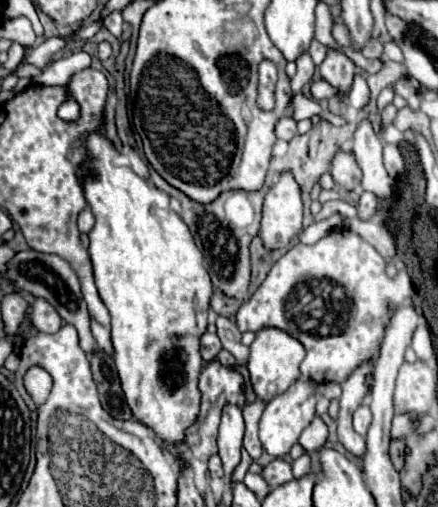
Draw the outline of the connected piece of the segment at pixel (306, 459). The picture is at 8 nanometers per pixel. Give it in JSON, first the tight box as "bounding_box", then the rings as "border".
{"bounding_box":[292,452,310,478],"border":[[[304,452],[298,460],[294,460],[292,470],[294,470],[294,478],[300,478],[300,476],[308,474],[310,472],[310,456]]]}

